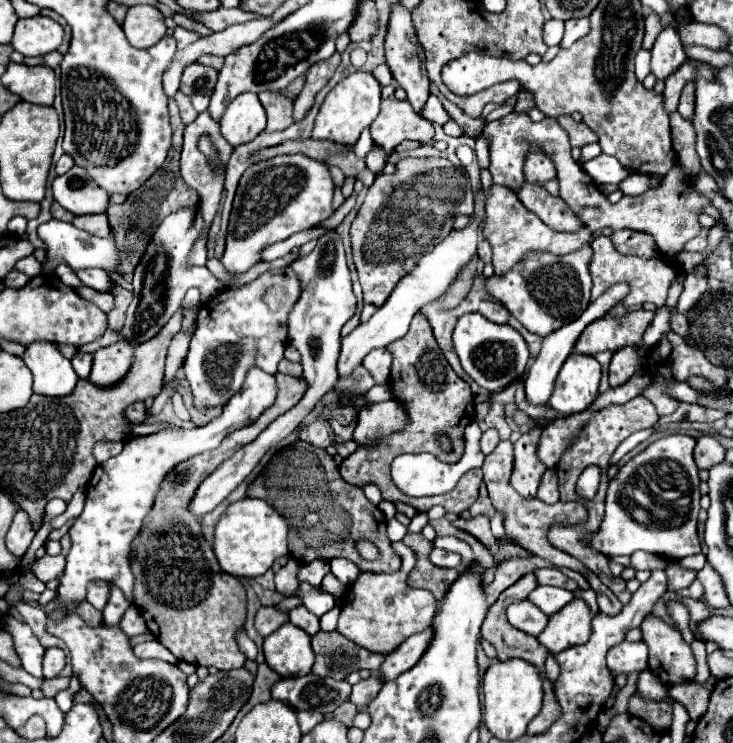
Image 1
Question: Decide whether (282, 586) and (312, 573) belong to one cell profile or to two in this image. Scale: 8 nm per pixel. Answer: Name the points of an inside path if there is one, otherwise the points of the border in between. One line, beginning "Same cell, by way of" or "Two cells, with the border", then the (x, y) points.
Two cells, with the border (299, 584), (297, 572), (301, 566)

